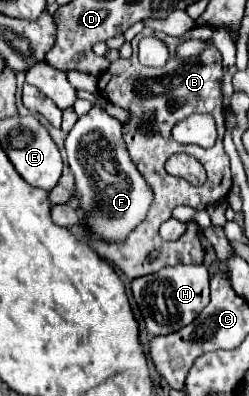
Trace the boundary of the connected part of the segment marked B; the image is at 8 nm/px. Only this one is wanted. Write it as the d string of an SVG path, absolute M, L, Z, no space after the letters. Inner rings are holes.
M200 27L200 29L190 31L184 37L170 37L166 33L144 29L142 33L138 33L132 39L132 49L134 49L134 55L130 59L118 59L118 61L110 63L108 71L104 75L100 75L98 93L102 97L106 97L110 103L130 111L130 117L122 129L122 137L124 137L124 143L128 147L132 163L138 167L138 171L146 179L148 187L154 191L154 201L148 209L146 219L138 227L134 227L122 243L106 243L106 241L102 241L102 237L96 239L96 235L92 237L92 233L88 235L86 231L82 231L82 237L102 259L108 259L114 265L118 265L128 279L138 279L138 277L156 273L162 267L172 267L178 263L192 263L192 265L202 263L204 253L202 253L202 245L200 245L200 237L198 237L200 235L198 225L194 221L186 223L186 233L178 241L162 241L162 237L158 235L158 227L160 227L160 223L164 223L166 219L172 217L172 211L176 205L188 205L192 209L206 209L208 205L222 201L232 189L232 177L230 177L230 161L228 161L228 155L222 147L224 113L222 113L222 93L220 93L220 83L218 83L218 79L222 77L222 55L212 45L212 31ZM146 35L162 39L172 53L170 61L162 69L144 67L138 63L138 41ZM188 39L206 41L206 49L200 55L196 55L194 59L192 57L178 59L176 49L178 49L178 45L182 45ZM192 113L210 113L216 119L218 139L216 139L216 145L212 149L174 145L174 139L172 139L174 123L192 115ZM174 153L188 153L204 165L208 179L202 187L194 187L188 181L166 173L164 163ZM156 249L160 251L160 259L154 263L148 263L146 255L150 251L156 251Z

